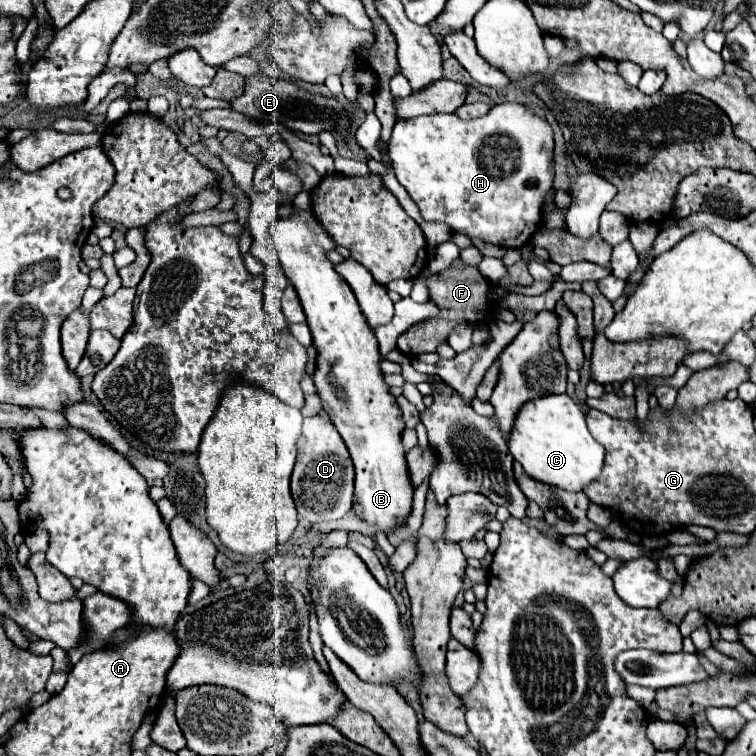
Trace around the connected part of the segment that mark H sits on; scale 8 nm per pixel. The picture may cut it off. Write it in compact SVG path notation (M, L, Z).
M519 103L493 105L483 117L463 121L453 115L425 115L395 123L387 153L399 183L407 189L425 221L441 221L453 233L519 249L527 245L543 221L543 197L553 185L553 131L549 123Z

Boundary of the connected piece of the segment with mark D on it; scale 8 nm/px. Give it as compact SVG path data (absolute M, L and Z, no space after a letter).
M315 415L303 421L303 435L297 443L297 449L299 455L291 475L291 495L299 517L311 523L341 519L353 507L355 489L353 459L345 447L345 441L327 417Z

